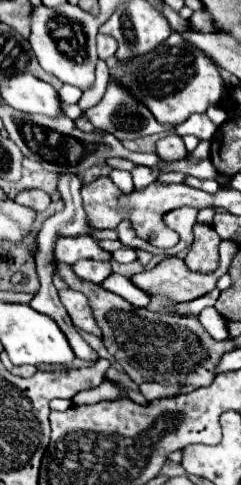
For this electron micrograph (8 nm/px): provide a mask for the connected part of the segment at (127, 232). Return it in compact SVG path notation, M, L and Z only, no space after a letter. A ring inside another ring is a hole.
M122 221L122 223L118 225L116 231L118 231L120 243L126 245L126 247L132 247L132 249L144 249L144 251L148 251L148 253L152 253L152 255L164 255L164 253L166 253L166 251L156 249L156 247L152 247L150 243L142 241L142 239L134 233L134 229L132 229L132 225L130 225L128 221Z

